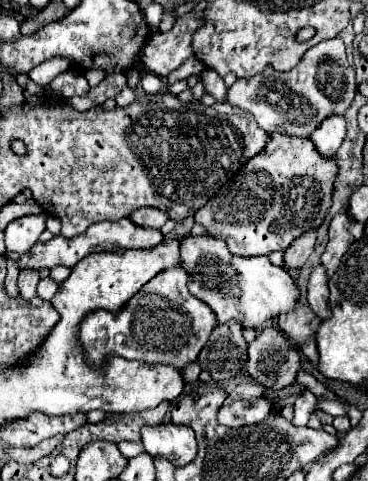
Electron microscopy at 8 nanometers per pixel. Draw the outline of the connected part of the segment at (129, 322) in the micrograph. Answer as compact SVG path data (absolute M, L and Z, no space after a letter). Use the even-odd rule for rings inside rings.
M181 266L169 268L149 280L119 312L89 312L81 320L79 330L85 360L97 368L105 368L105 362L111 356L121 356L147 364L169 364L177 370L183 370L187 364L195 362L201 348L209 340L217 318L207 304L187 290L187 280L189 276ZM117 334L125 336L123 346L117 346Z

